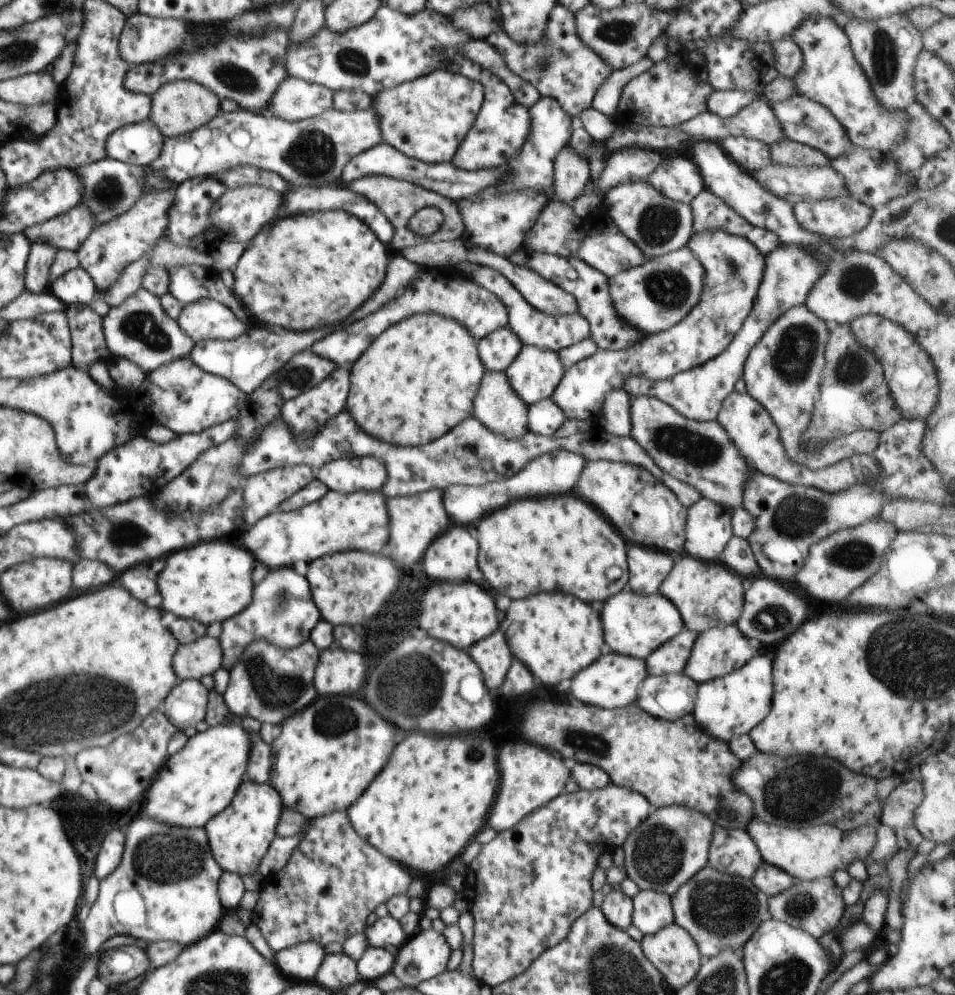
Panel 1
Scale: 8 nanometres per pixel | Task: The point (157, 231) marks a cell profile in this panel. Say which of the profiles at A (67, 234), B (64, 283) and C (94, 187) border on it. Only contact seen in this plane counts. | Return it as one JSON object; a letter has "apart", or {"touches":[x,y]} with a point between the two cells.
{"A":{"touches":[85,239]},"B":{"touches":[89,277]},"C":{"touches":[121,213]}}

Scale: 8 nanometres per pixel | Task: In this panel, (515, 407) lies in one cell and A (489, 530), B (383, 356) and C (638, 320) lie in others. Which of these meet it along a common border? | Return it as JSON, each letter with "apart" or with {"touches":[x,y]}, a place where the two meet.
{"A":"apart","B":{"touches":[477,393]},"C":"apart"}

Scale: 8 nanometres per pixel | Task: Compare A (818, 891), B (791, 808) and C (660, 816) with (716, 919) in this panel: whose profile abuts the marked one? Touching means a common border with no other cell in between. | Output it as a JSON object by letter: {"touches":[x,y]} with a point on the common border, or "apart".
{"A":{"touches":[768,909]},"B":"apart","C":{"touches":[689,879]}}

